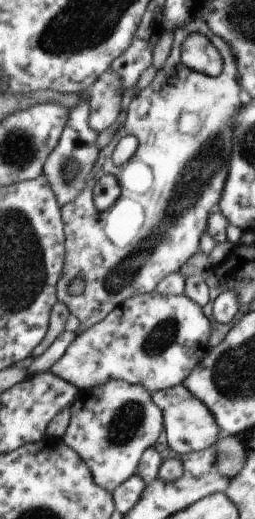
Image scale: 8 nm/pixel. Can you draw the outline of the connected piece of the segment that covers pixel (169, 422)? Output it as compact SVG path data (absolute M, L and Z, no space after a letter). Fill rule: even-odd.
M174 385L150 395L154 404L161 410L167 446L177 455L201 451L213 446L222 435L210 411L182 385Z

